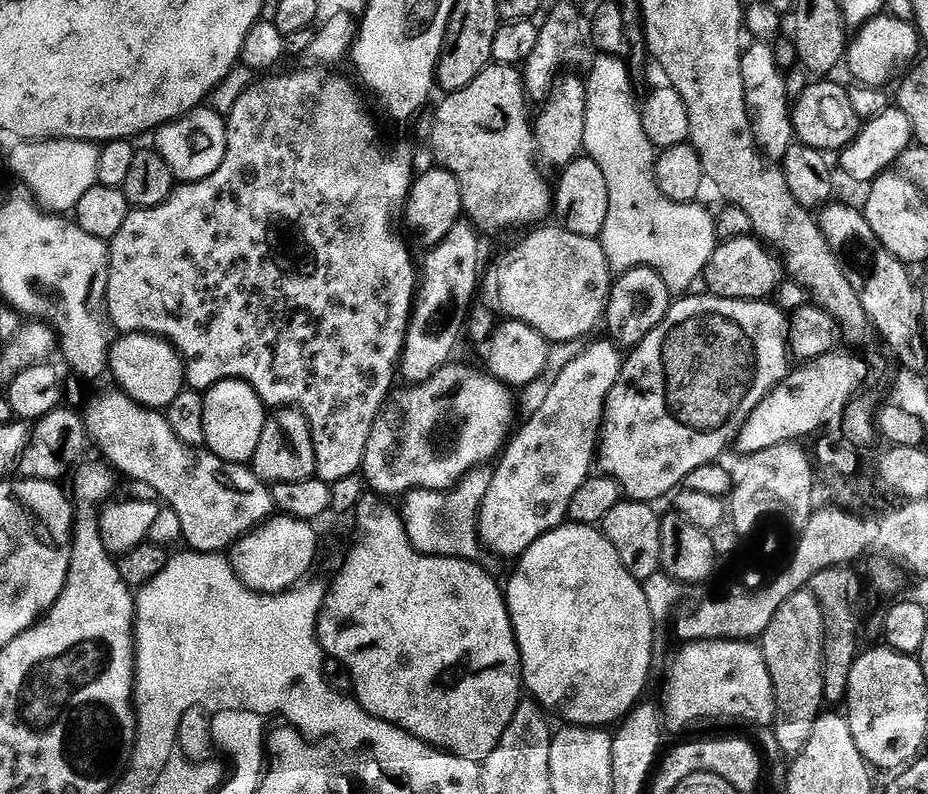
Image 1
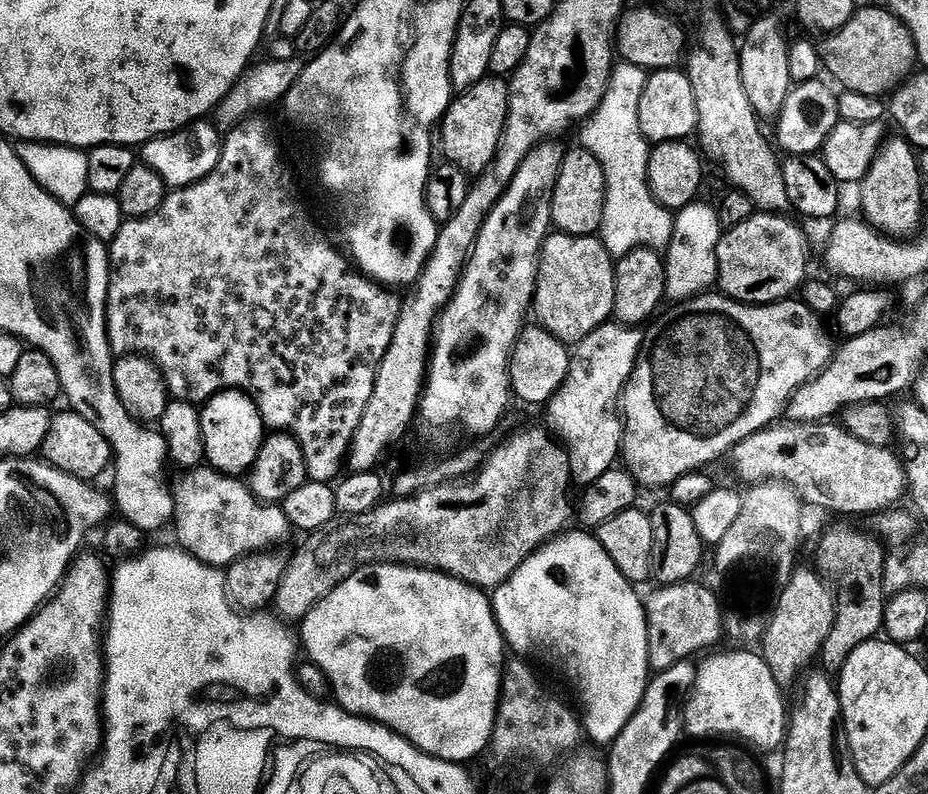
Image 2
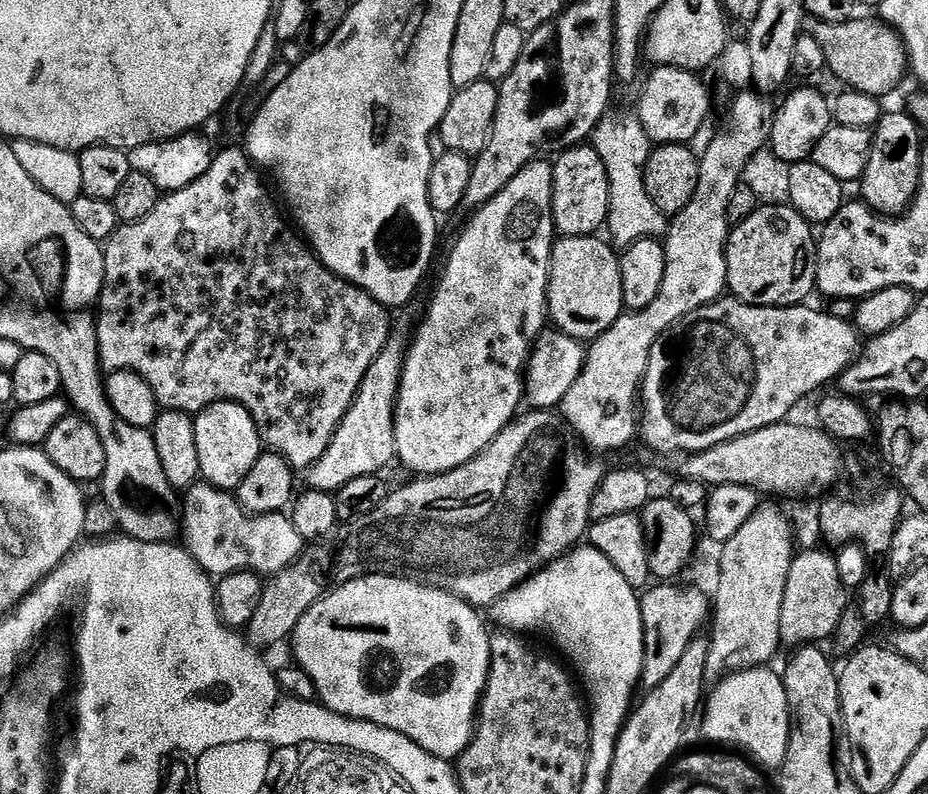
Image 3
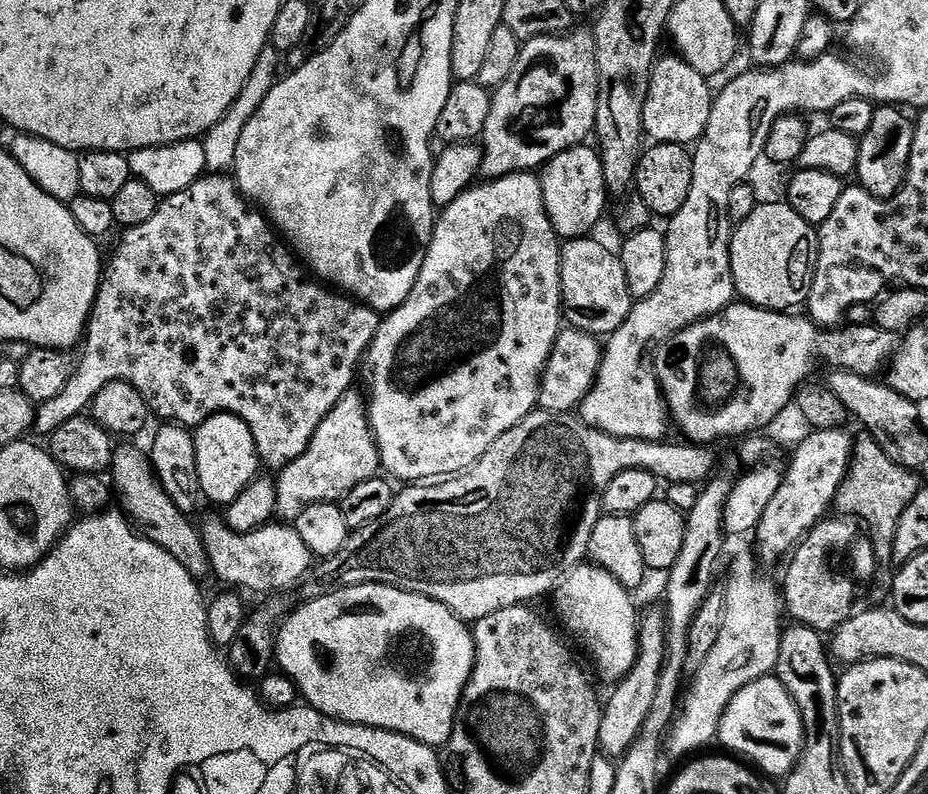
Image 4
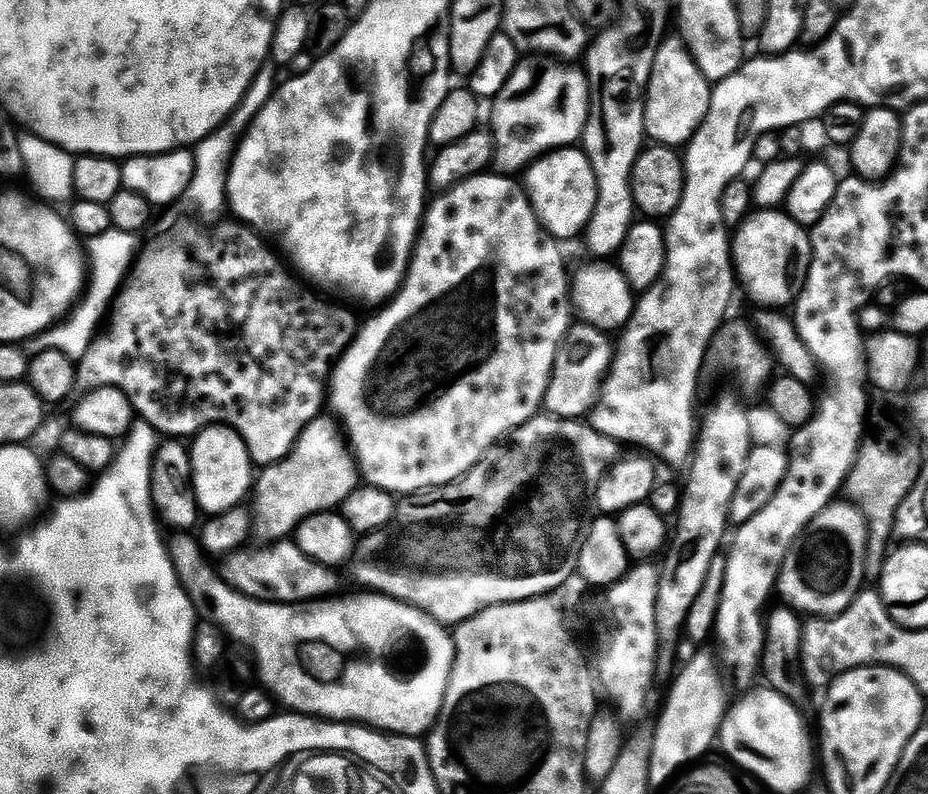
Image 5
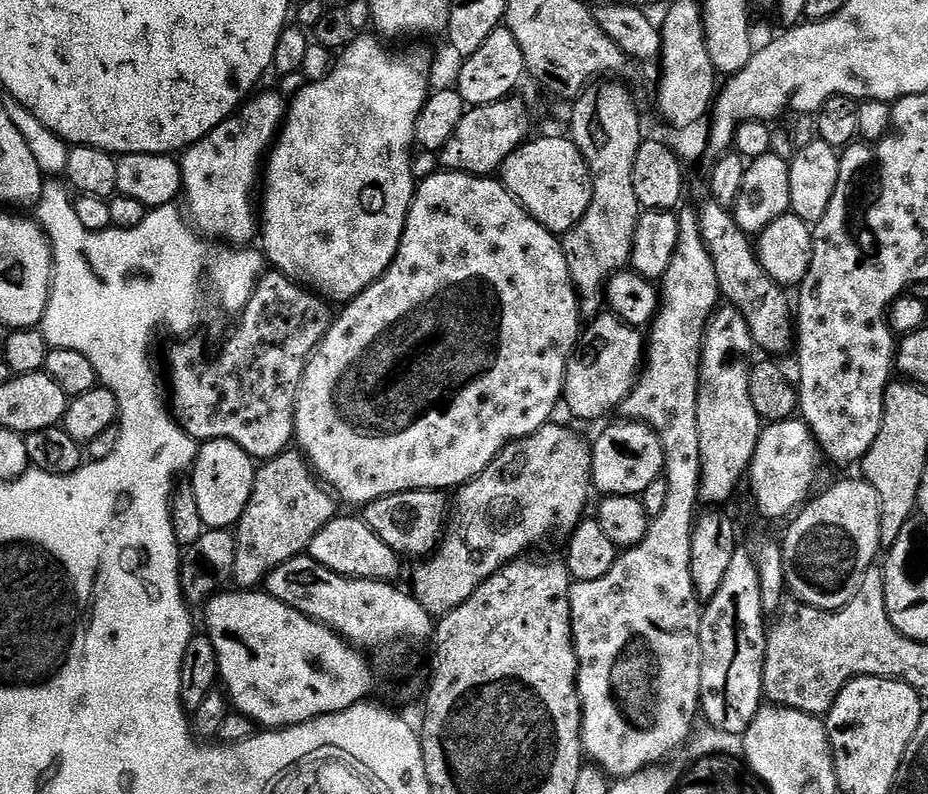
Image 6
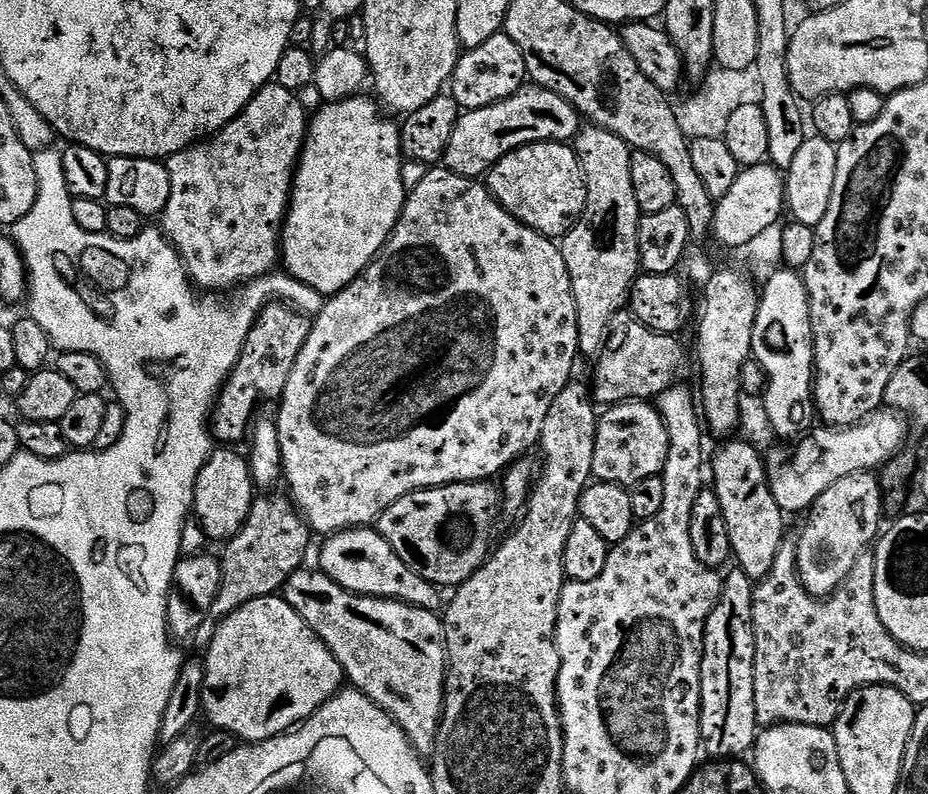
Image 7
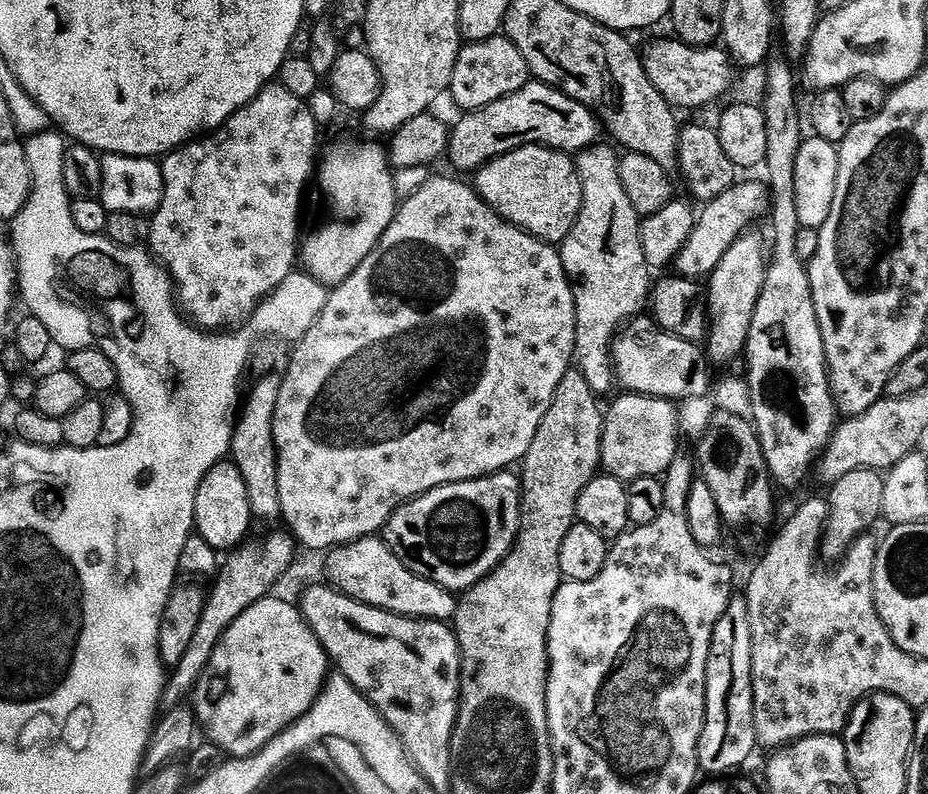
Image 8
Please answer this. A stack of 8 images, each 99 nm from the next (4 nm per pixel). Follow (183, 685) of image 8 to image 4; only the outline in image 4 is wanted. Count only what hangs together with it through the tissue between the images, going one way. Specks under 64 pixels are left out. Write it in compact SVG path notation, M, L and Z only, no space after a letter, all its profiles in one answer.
M361 405L352 407L350 412L341 412L341 410L342 408L338 406L333 408L330 416L326 417L318 427L307 451L281 469L279 473L281 476L276 480L277 517L292 522L306 506L343 501L350 490L366 480L373 479L379 473L381 467L379 449L371 433L367 413Z

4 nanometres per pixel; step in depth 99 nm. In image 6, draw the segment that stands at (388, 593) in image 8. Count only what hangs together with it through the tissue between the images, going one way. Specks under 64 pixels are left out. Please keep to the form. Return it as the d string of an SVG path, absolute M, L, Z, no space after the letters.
M337 515L336 519L330 521L326 526L322 526L322 530L318 530L318 534L314 534L314 542L310 542L307 555L318 561L322 566L326 566L326 570L334 570L343 576L353 576L356 580L387 580L395 581L396 575L400 572L401 557L390 546L386 546L386 542L382 542L382 538L378 538L378 534L374 534L374 530L370 530L370 526L364 524L363 519L352 516Z

